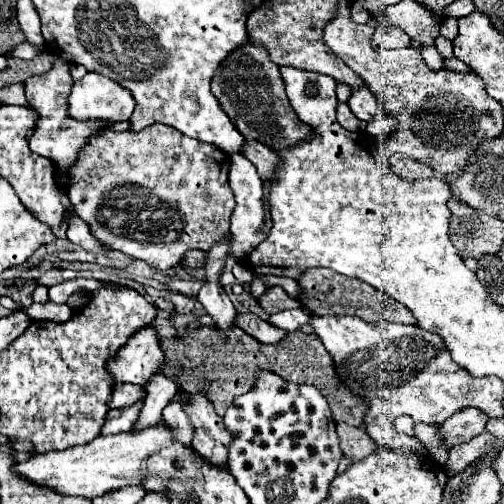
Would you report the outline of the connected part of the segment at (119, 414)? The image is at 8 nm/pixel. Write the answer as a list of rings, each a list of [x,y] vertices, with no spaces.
[[[133,405],[129,409],[121,409],[121,411],[115,411],[115,409],[109,411],[101,435],[115,435],[115,433],[129,431],[139,415],[139,409],[141,409],[141,405]]]

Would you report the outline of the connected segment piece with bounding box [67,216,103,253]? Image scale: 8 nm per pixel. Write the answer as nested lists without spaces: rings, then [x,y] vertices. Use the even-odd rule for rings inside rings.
[[[77,216],[70,219],[67,238],[71,243],[81,246],[88,252],[103,253],[103,245],[89,235],[89,226]]]

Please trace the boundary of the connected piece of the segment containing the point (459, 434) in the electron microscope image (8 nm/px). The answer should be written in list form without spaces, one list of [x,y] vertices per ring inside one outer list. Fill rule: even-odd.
[[[467,407],[439,425],[439,439],[445,449],[453,449],[481,435],[485,431],[487,421],[489,417],[485,417],[485,413],[481,413],[479,409]]]

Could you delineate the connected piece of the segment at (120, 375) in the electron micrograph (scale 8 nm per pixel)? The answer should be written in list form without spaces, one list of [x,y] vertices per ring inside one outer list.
[[[145,327],[141,333],[135,333],[135,337],[131,337],[131,341],[127,341],[127,347],[121,349],[115,357],[111,357],[107,361],[107,373],[111,373],[111,377],[115,377],[115,383],[139,383],[145,385],[161,367],[163,367],[163,351],[159,347],[159,337],[155,335],[155,331],[151,327]]]

